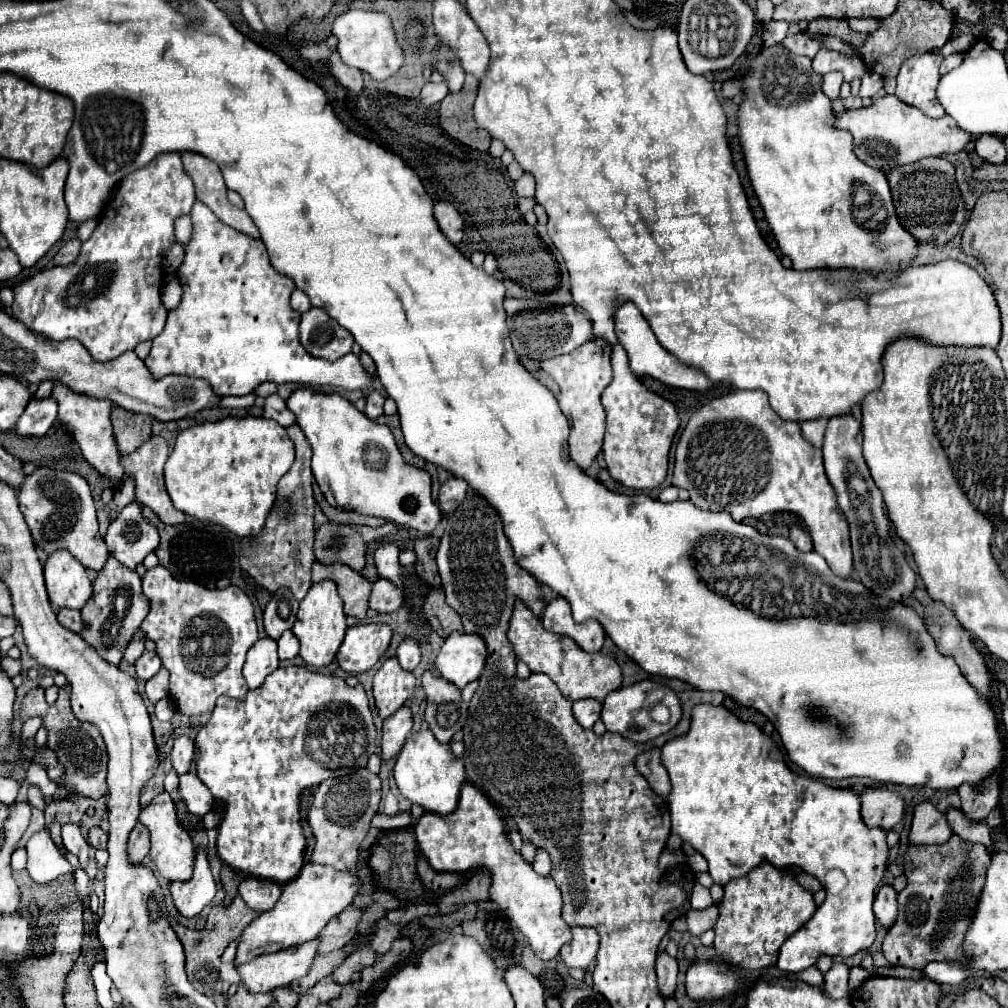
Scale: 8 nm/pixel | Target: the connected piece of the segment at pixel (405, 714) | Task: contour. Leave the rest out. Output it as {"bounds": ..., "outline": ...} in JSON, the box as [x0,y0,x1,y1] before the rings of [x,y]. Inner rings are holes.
{"bounds":[381,706,411,758],"outline":[[[401,706],[395,714],[383,720],[383,738],[381,738],[381,750],[383,758],[395,758],[399,750],[403,748],[403,742],[411,734],[411,710],[407,706]]]}

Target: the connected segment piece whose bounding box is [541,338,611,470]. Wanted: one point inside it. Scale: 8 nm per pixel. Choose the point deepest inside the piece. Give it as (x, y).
(582, 375)

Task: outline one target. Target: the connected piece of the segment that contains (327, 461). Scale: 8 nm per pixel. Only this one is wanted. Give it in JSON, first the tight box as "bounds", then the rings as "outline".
{"bounds":[285,388,441,534],"outline":[[[297,388],[291,392],[285,404],[295,414],[299,428],[303,430],[313,448],[313,476],[331,506],[353,510],[365,516],[387,518],[423,534],[433,532],[433,528],[441,520],[441,510],[431,500],[431,476],[425,470],[419,470],[403,460],[401,452],[397,450],[395,438],[387,426],[369,420],[363,412],[359,412],[349,400],[339,394],[323,394],[313,392],[311,388]]]}

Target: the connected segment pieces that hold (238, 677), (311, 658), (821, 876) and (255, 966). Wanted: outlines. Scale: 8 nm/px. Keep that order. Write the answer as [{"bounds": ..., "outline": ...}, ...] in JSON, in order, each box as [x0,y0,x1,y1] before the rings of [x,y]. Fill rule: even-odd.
[{"bounds":[141,566,259,716],"outline":[[[155,566],[149,568],[143,576],[143,592],[151,602],[151,612],[141,622],[141,632],[145,638],[151,638],[157,646],[157,654],[163,666],[171,672],[169,694],[175,700],[175,706],[185,716],[211,714],[219,696],[243,700],[247,696],[247,684],[243,680],[241,668],[245,662],[247,650],[259,640],[253,604],[239,586],[227,586],[223,590],[209,590],[195,582],[175,580],[167,568]]]},{"bounds":[291,580,347,668],"outline":[[[321,580],[321,582],[315,582],[309,588],[307,596],[299,604],[297,620],[295,620],[291,630],[297,636],[297,640],[301,642],[299,656],[305,660],[305,664],[321,668],[321,666],[333,662],[335,652],[341,646],[345,630],[347,630],[345,612],[343,612],[343,600],[339,598],[337,586],[335,586],[333,580]]]},{"bounds":[661,704,887,974],"outline":[[[697,704],[693,706],[687,734],[665,742],[661,748],[661,762],[671,778],[671,792],[667,796],[671,832],[707,858],[709,874],[715,884],[725,886],[729,880],[745,876],[759,862],[767,860],[775,868],[799,866],[829,888],[823,906],[819,906],[813,918],[781,946],[777,968],[785,974],[797,974],[813,966],[821,954],[853,956],[873,944],[873,898],[887,866],[887,844],[883,830],[863,824],[858,794],[795,774],[783,758],[773,758],[769,752],[773,744],[771,737],[765,736],[759,726],[739,720],[725,706]]]},{"bounds":[237,940,317,994],"outline":[[[317,940],[293,946],[291,950],[281,950],[275,954],[259,956],[249,964],[237,966],[241,984],[247,986],[251,994],[271,992],[279,986],[289,986],[291,982],[303,978],[315,958]]]}]

